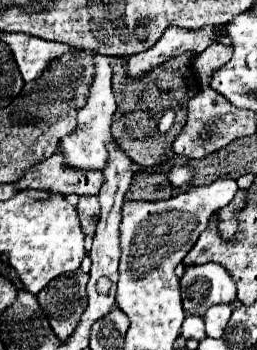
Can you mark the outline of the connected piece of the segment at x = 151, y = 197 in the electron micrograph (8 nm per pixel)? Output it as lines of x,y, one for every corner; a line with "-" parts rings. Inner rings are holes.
138,171
132,179
132,187
126,193
126,199
134,201
162,201
172,197
172,185
168,183
166,173

